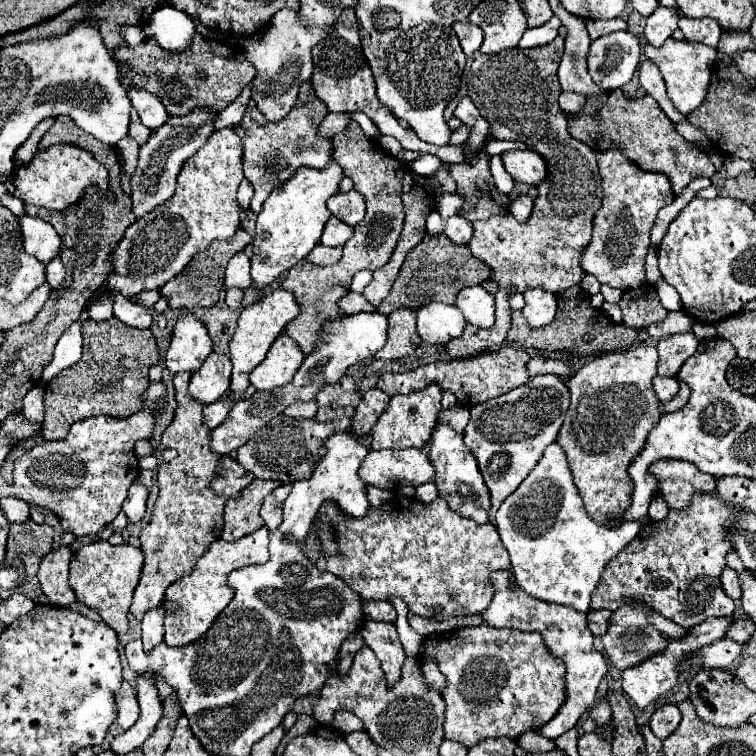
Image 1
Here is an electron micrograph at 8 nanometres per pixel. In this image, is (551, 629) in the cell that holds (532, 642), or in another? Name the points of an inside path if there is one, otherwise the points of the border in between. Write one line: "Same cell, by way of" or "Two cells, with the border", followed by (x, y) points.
Two cells, with the border (484, 624), (497, 628), (514, 628), (525, 632), (537, 631), (541, 633), (549, 652), (554, 657), (559, 657), (561, 662), (565, 663), (566, 686)

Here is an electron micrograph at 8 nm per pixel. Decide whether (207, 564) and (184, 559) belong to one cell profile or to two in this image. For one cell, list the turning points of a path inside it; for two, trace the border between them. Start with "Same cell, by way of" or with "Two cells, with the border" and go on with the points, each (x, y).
Two cells, with the border (161, 606), (166, 589), (174, 581), (180, 579), (180, 577), (192, 573), (198, 559), (208, 551), (210, 545), (216, 539), (220, 538)

